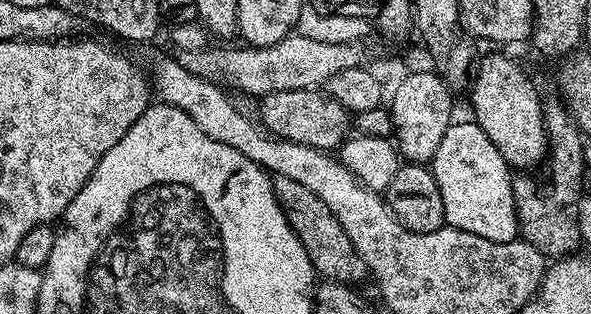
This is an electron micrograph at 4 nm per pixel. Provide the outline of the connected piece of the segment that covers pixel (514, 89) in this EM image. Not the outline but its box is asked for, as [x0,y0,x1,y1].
[470,55,548,173]

